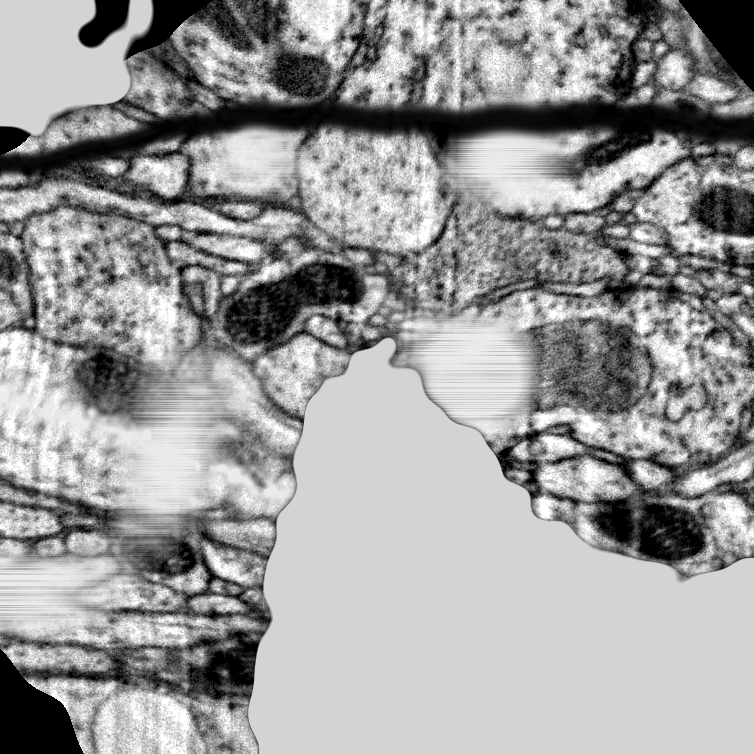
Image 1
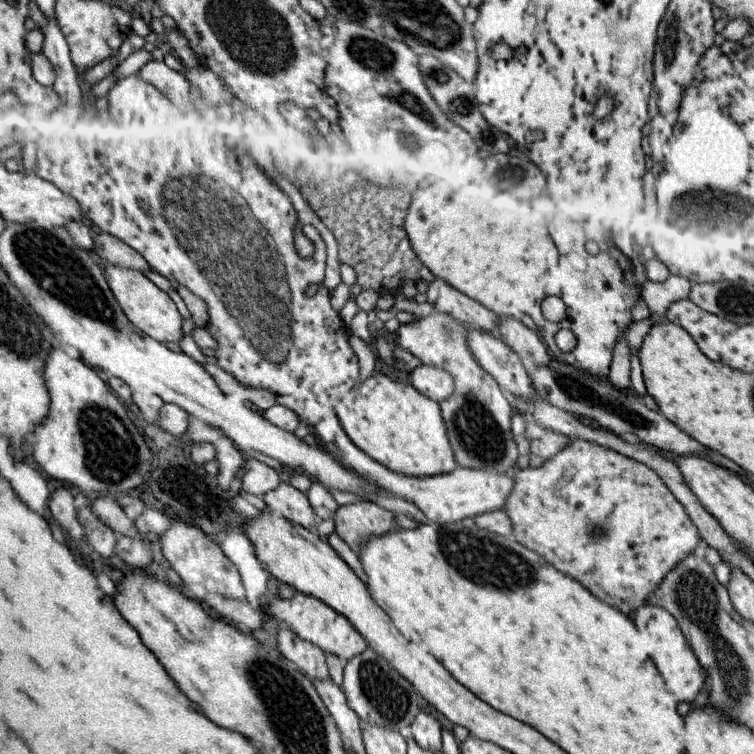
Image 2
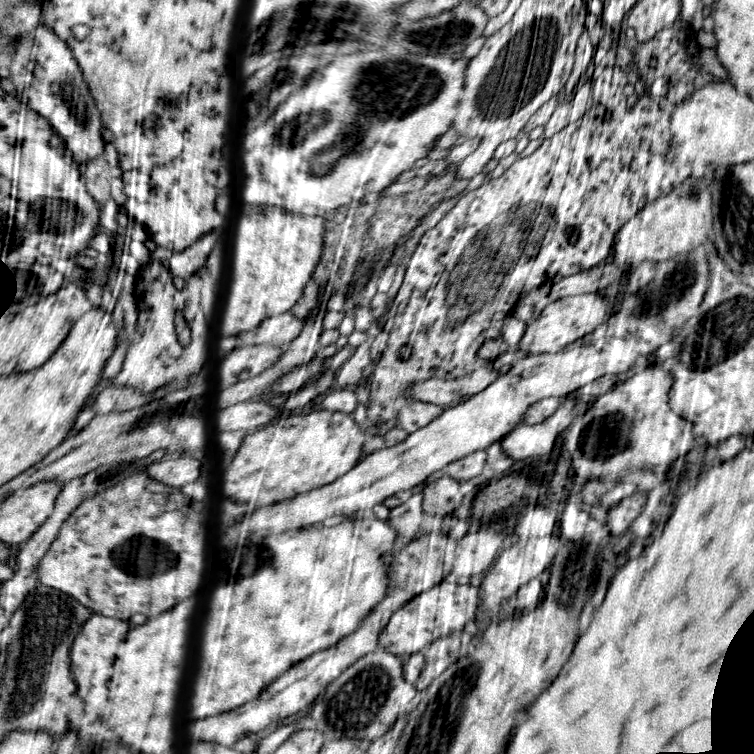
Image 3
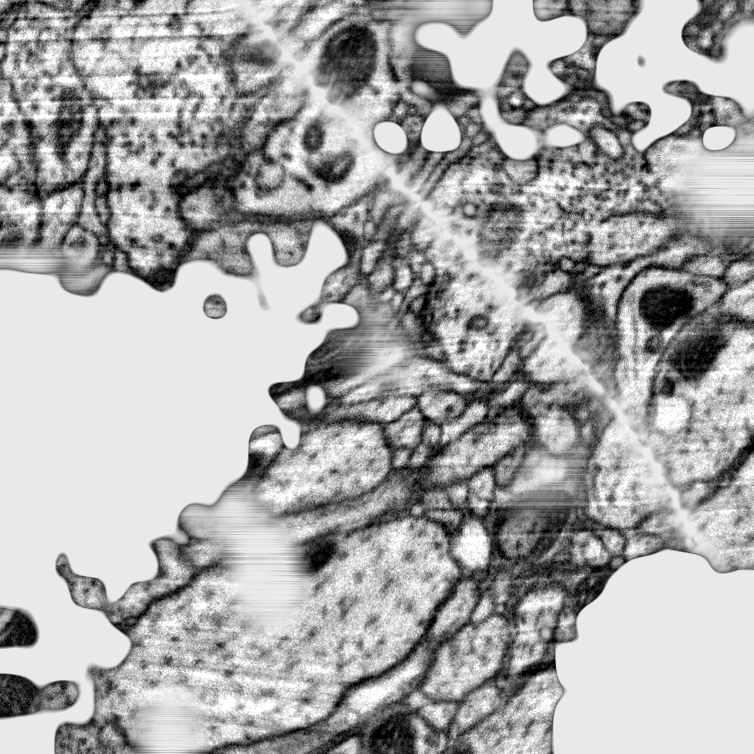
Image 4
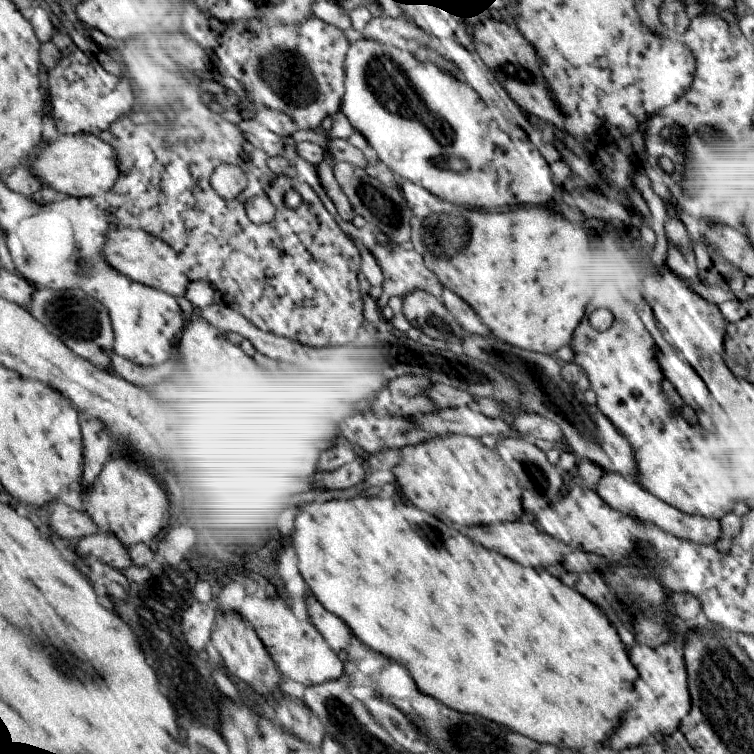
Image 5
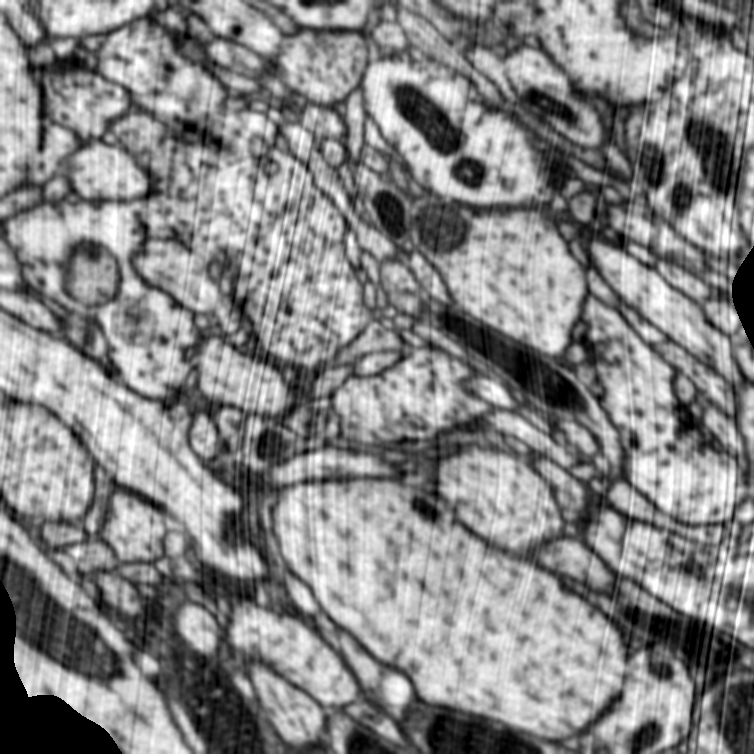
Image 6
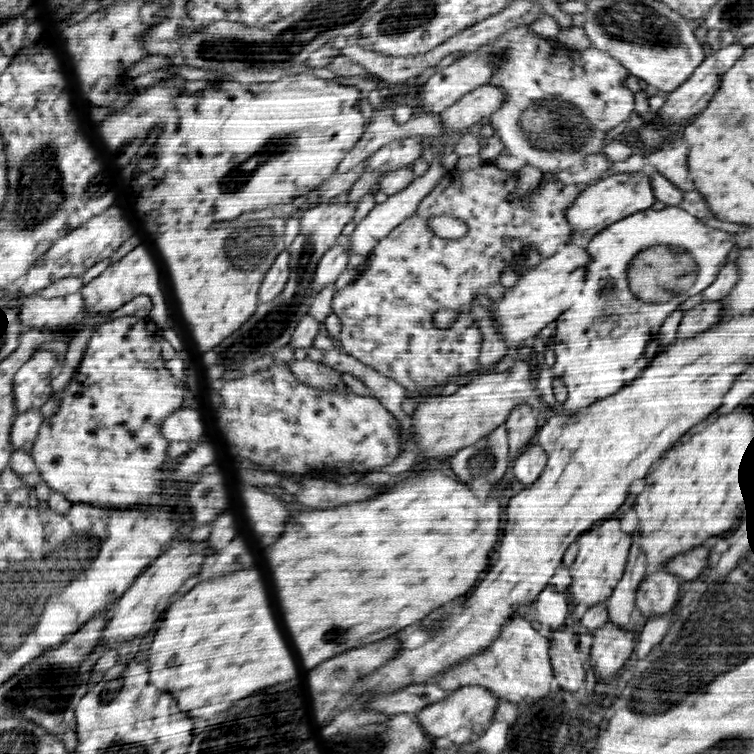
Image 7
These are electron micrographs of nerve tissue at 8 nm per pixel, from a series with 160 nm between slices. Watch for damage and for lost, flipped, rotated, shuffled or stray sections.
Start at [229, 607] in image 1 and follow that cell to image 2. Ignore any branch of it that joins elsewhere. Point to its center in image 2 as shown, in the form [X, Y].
[349, 724]

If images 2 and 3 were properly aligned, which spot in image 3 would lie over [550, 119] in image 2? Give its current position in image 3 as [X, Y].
[218, 129]

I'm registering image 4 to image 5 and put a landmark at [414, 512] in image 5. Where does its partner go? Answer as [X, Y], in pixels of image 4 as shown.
[353, 517]

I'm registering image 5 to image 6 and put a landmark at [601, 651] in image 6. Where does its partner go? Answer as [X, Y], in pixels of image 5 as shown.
[596, 649]

